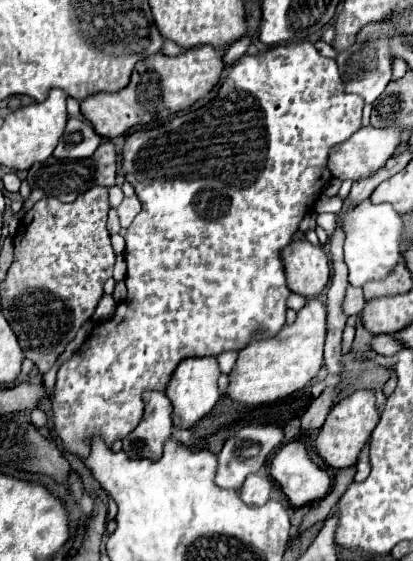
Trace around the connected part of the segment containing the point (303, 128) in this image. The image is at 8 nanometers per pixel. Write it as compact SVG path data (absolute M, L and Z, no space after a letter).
M288 42L288 44L278 44L260 56L248 56L248 54L242 56L224 78L218 94L210 102L200 106L198 110L176 116L156 128L134 132L126 138L122 146L122 172L124 172L124 178L134 186L136 196L142 202L142 212L130 224L126 234L124 258L128 264L128 272L126 272L128 298L126 302L118 304L110 320L94 326L90 338L82 344L82 348L60 366L54 394L50 400L52 400L54 430L62 438L62 444L68 452L80 458L86 458L90 452L88 438L94 434L102 436L108 446L112 446L112 442L118 438L120 440L126 438L142 420L142 412L144 412L142 392L146 390L164 392L180 360L188 356L218 356L226 350L242 350L250 342L254 328L264 328L264 336L274 336L284 326L286 298L290 296L290 290L286 286L280 250L292 240L300 220L304 218L308 210L314 208L314 202L320 198L324 186L330 182L332 174L326 168L328 152L332 146L346 142L360 128L362 108L364 108L362 98L358 98L356 94L344 92L338 66L332 58L320 56L312 42Z

